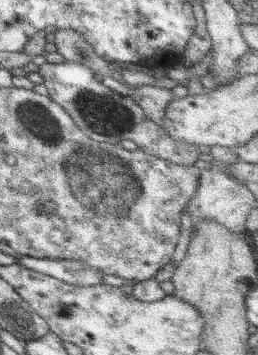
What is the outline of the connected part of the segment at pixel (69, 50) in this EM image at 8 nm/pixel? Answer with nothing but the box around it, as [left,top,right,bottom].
[53,29,121,80]

